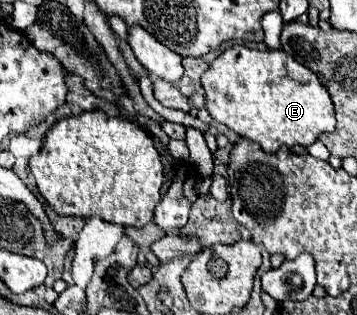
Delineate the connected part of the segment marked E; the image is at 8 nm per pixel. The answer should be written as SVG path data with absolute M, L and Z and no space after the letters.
M233 45L209 65L201 85L211 117L241 137L259 143L265 153L275 153L283 143L307 147L321 133L335 129L333 101L323 83L281 49L257 51Z

